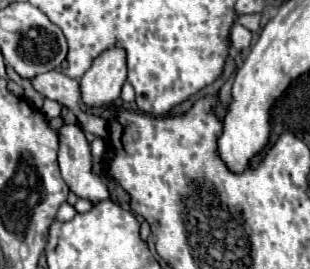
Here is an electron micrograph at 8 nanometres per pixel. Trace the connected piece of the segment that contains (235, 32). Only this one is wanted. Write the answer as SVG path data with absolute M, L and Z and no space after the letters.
M238 22L230 28L230 36L228 36L228 44L236 50L244 50L250 46L250 40L252 40L252 32L246 30L244 26L240 26Z

